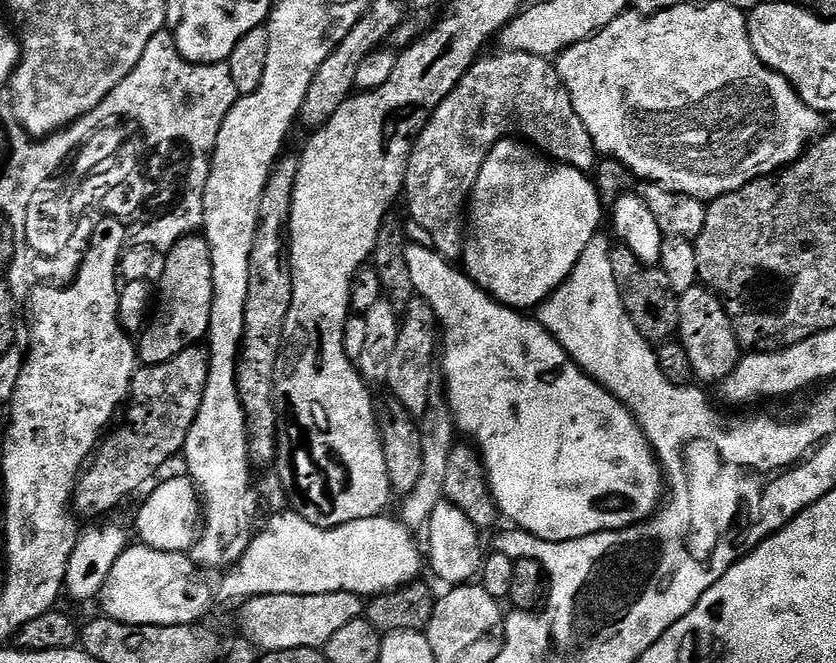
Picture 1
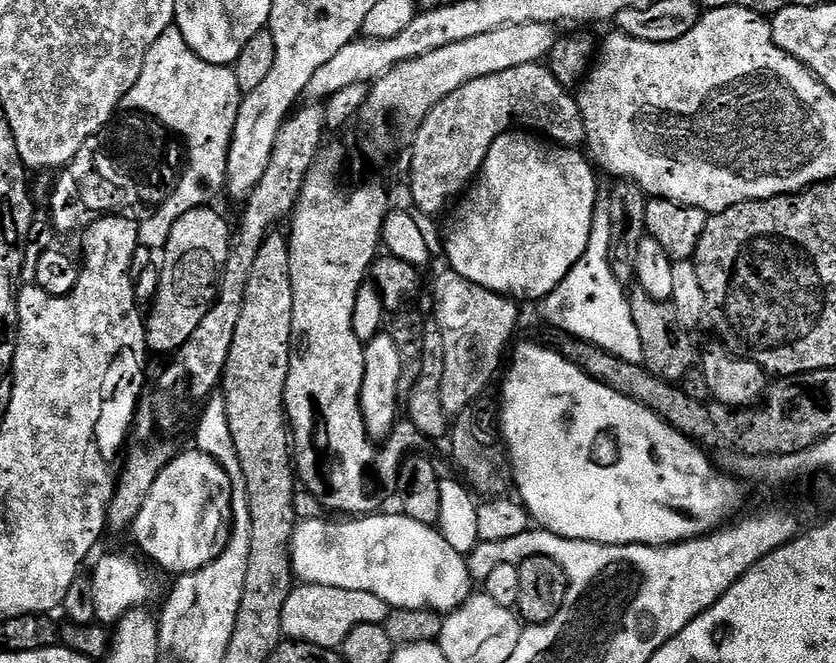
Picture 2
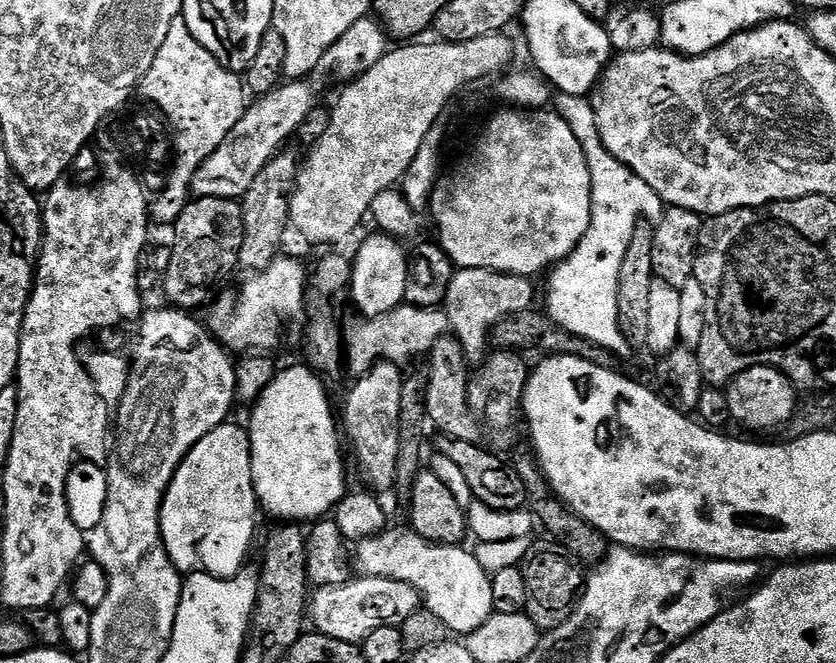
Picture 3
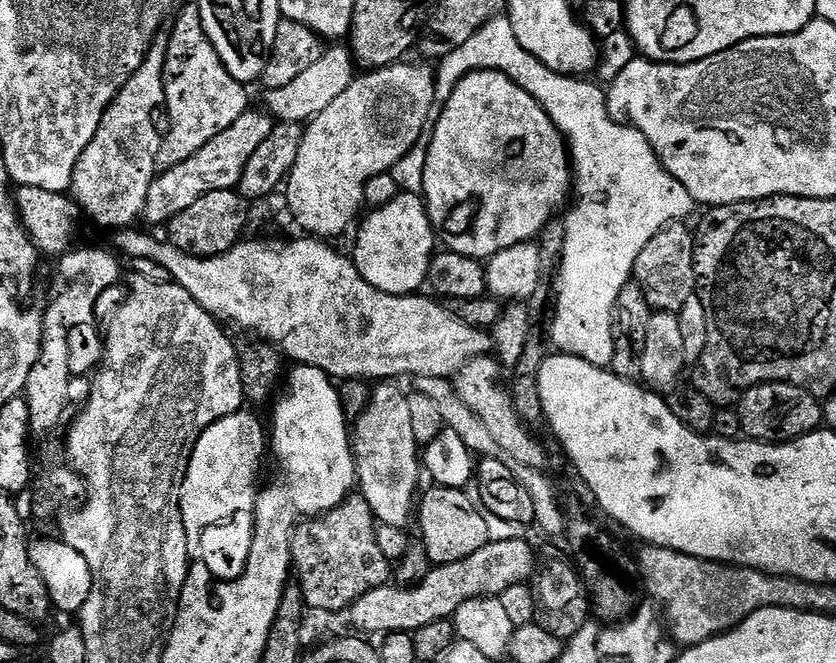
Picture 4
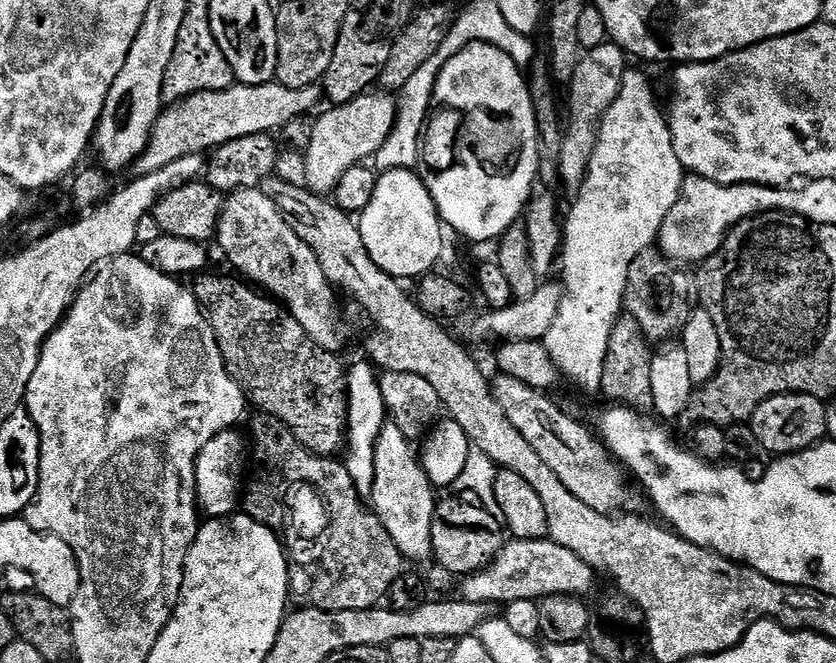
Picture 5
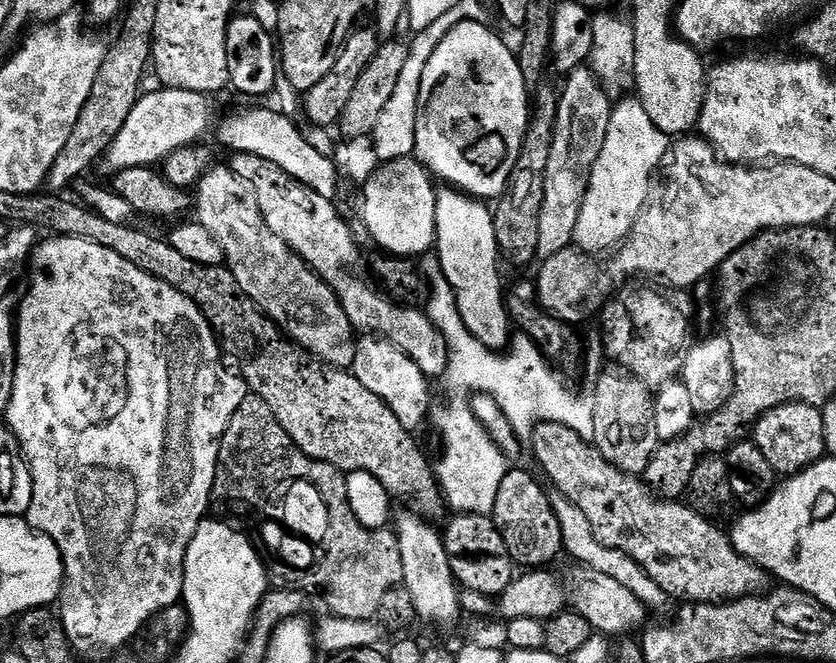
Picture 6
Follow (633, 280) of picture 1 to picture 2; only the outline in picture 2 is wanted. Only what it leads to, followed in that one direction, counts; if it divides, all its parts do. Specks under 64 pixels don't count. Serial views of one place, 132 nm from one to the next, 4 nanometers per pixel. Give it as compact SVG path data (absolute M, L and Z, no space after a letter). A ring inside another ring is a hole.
M639 286L631 289L628 304L632 308L634 326L638 326L638 347L644 355L644 369L667 384L683 381L684 375L697 363L698 348L696 352L695 346L692 345L693 333L684 329L681 322L678 322L678 314L675 313L673 305L666 301L655 301Z

